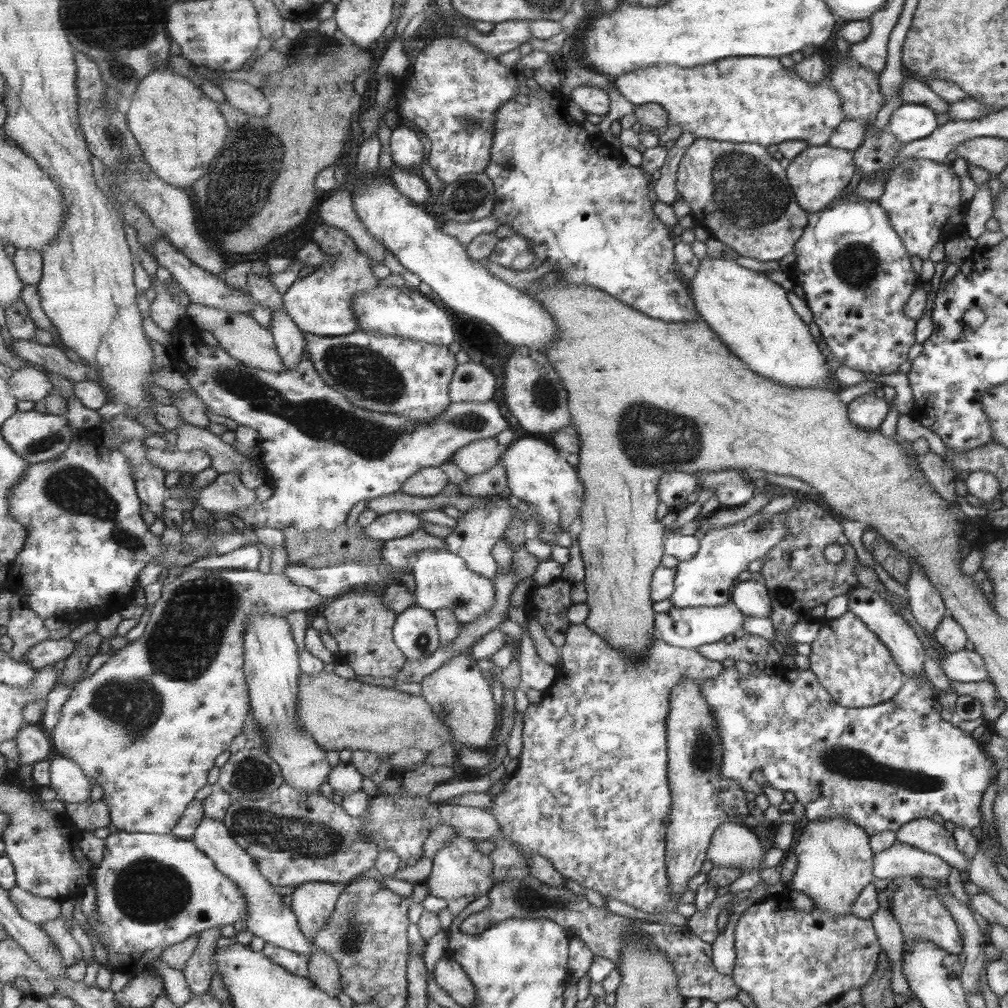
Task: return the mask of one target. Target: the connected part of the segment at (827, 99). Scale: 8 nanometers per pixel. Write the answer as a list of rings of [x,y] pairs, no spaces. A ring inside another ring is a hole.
[[[729,57],[691,68],[656,64],[616,76],[613,84],[616,91],[631,104],[659,104],[666,112],[669,125],[679,126],[683,134],[693,134],[695,139],[757,143],[761,146],[800,140],[808,146],[821,146],[826,144],[829,134],[843,120],[840,98],[836,92],[830,91],[828,71],[819,84],[805,84],[792,67],[782,67],[778,58]]]

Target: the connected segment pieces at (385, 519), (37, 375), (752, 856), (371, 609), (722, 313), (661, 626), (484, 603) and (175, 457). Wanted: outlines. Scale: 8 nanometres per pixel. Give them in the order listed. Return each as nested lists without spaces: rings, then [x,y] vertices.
[[[401,511],[377,515],[374,521],[365,527],[365,533],[372,539],[385,542],[401,538],[421,528],[422,520],[417,513]]]
[[[31,363],[21,370],[14,371],[8,383],[17,400],[30,400],[36,403],[56,392],[51,378],[43,373],[42,368]]]
[[[721,823],[712,834],[707,859],[713,867],[738,868],[737,875],[749,874],[761,866],[763,850],[753,832],[745,824]]]
[[[357,590],[341,595],[329,601],[320,611],[320,614],[326,619],[328,633],[338,642],[339,651],[338,654],[335,654],[335,657],[337,657],[339,661],[344,661],[349,665],[356,676],[393,678],[393,674],[397,674],[397,670],[401,670],[401,666],[404,665],[405,662],[404,654],[401,654],[401,651],[392,639],[392,626],[395,624],[396,614],[384,605],[381,592],[374,590]]]
[[[705,255],[698,260],[697,270],[690,278],[689,291],[692,292],[693,303],[696,304],[699,317],[708,323],[708,326],[723,342],[725,346],[741,359],[745,365],[763,378],[771,379],[774,383],[781,382],[783,386],[795,386],[806,389],[807,387],[829,388],[833,378],[825,368],[823,355],[819,354],[817,344],[813,342],[807,325],[799,320],[799,316],[791,310],[785,290],[766,277],[749,268],[744,268],[734,260],[713,258]]]
[[[727,602],[721,606],[673,608],[666,613],[655,614],[654,626],[659,638],[671,648],[697,649],[705,644],[729,640],[733,633],[742,629],[742,614],[737,610],[733,602]]]
[[[419,549],[408,556],[408,566],[415,582],[414,604],[421,608],[431,612],[442,608],[452,610],[457,622],[464,625],[492,607],[494,601],[492,581],[471,572],[463,559],[451,554],[447,549]]]
[[[172,447],[146,448],[146,458],[157,466],[162,466],[166,472],[179,471],[183,474],[198,475],[200,472],[215,465],[213,457],[205,450],[183,452]]]

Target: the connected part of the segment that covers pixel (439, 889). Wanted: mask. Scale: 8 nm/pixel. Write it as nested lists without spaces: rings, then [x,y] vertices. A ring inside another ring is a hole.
[[[453,835],[442,844],[442,848],[430,858],[431,869],[428,877],[421,881],[428,888],[427,894],[450,902],[463,898],[463,896],[477,898],[486,895],[493,889],[495,886],[492,877],[494,864],[487,855],[477,850],[478,842],[476,838]]]

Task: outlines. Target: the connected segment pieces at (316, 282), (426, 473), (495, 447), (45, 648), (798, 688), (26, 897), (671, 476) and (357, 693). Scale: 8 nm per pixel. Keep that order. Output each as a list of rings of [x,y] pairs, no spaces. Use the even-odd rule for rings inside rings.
[[[321,224],[313,230],[312,240],[319,246],[320,250],[327,256],[335,258],[334,262],[323,263],[311,274],[303,278],[298,278],[289,292],[284,296],[284,304],[288,315],[297,323],[297,326],[305,333],[316,335],[325,335],[326,337],[336,337],[339,335],[348,335],[360,330],[360,320],[353,307],[355,297],[359,297],[365,291],[377,289],[377,276],[373,274],[371,260],[357,246],[357,242],[345,234],[345,230],[329,229]]]
[[[428,467],[418,470],[402,484],[401,493],[409,496],[431,497],[439,494],[445,484],[447,475],[439,467]]]
[[[477,440],[457,449],[452,455],[452,464],[467,476],[475,476],[489,470],[503,453],[497,440]]]
[[[66,637],[60,640],[47,640],[27,653],[25,663],[36,671],[41,671],[45,666],[67,661],[76,649],[77,642],[71,642]]]
[[[782,666],[773,672],[772,676],[766,676],[764,672],[755,672],[748,674],[745,678],[739,678],[734,667],[723,668],[723,673],[712,680],[703,680],[700,691],[705,704],[711,710],[711,718],[718,724],[718,735],[722,740],[722,764],[719,770],[719,776],[731,782],[737,782],[739,788],[745,791],[753,792],[755,794],[763,793],[761,786],[751,780],[751,773],[760,772],[769,787],[777,790],[793,791],[796,798],[796,803],[804,808],[804,812],[809,821],[815,820],[831,820],[838,816],[844,816],[857,826],[860,826],[865,834],[871,836],[877,832],[885,832],[891,830],[895,832],[906,822],[912,821],[916,818],[928,818],[933,814],[939,814],[941,818],[947,822],[948,826],[958,826],[965,830],[977,828],[977,826],[984,826],[979,806],[981,806],[981,796],[985,792],[985,788],[991,784],[991,780],[997,777],[997,766],[995,761],[986,760],[987,755],[982,746],[982,742],[974,739],[971,734],[967,734],[958,728],[953,728],[949,722],[943,722],[939,718],[937,712],[933,712],[931,704],[937,696],[937,692],[929,686],[919,686],[915,680],[907,678],[903,686],[897,690],[897,695],[893,701],[877,704],[876,706],[867,706],[864,708],[841,707],[832,699],[828,691],[817,682],[816,676],[813,675],[810,669],[801,670],[798,668],[789,669]]]
[[[19,886],[10,890],[10,897],[23,912],[23,918],[29,922],[43,925],[61,917],[61,901],[37,896]]]
[[[664,473],[659,480],[660,499],[669,511],[683,510],[687,496],[693,494],[696,488],[696,476],[687,473]]]
[[[301,672],[299,687],[300,723],[326,751],[351,749],[390,755],[407,748],[428,753],[446,744],[453,745],[448,728],[421,696],[345,680],[329,672],[319,676]]]

